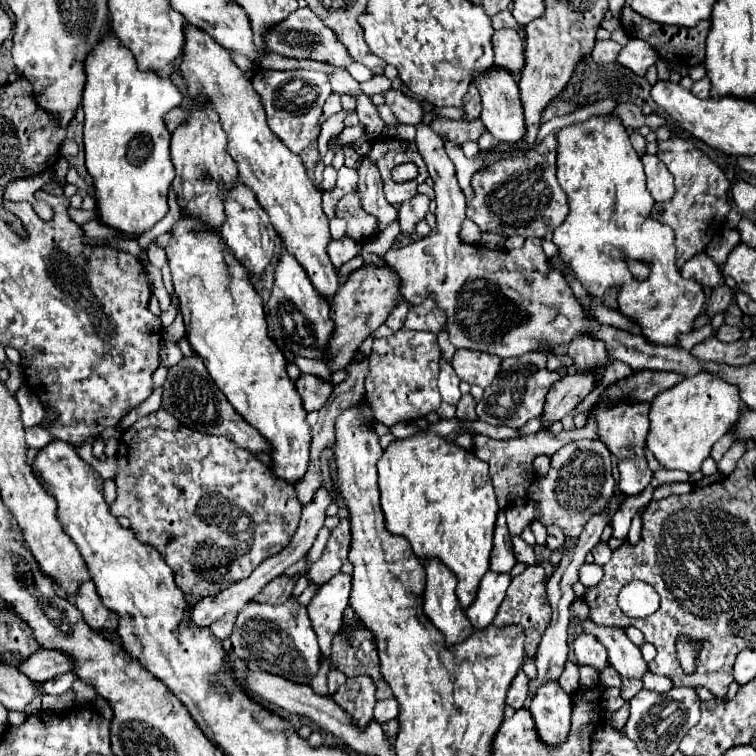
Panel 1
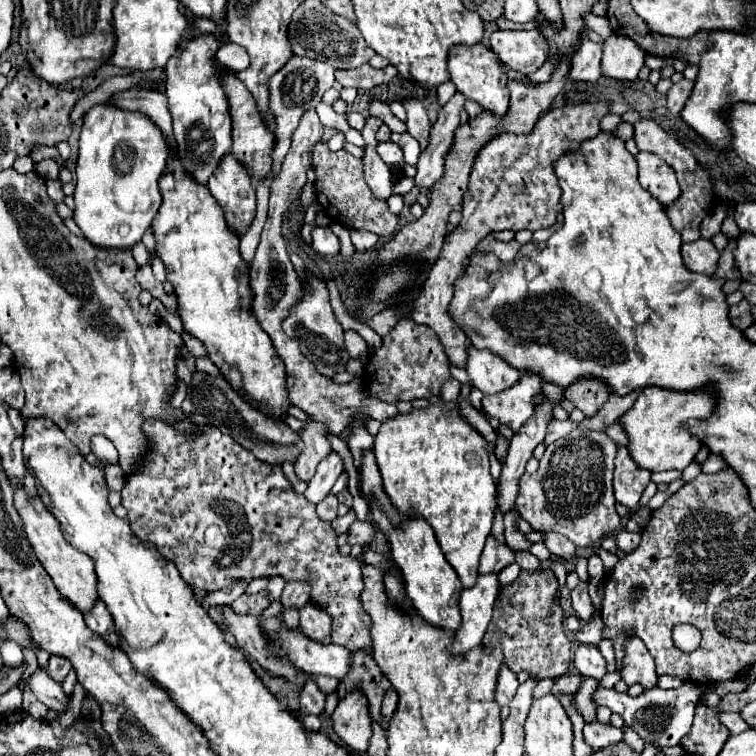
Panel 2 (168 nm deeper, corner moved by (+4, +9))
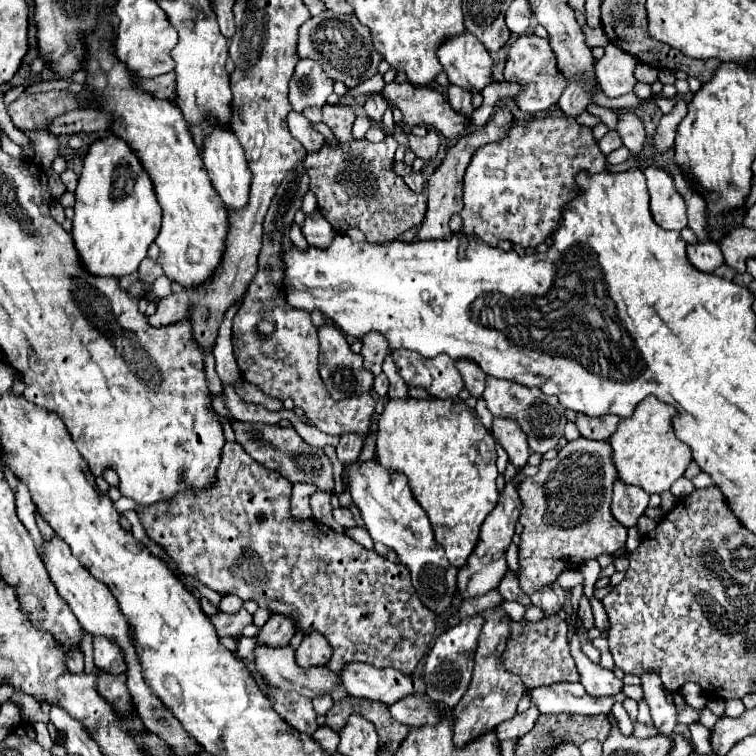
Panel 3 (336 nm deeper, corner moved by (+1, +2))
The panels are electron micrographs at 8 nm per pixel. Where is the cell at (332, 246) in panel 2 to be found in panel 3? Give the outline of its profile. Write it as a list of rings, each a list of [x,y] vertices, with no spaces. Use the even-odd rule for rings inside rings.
[[[315,210],[313,214],[307,214],[307,218],[305,218],[301,230],[303,230],[305,240],[307,240],[311,246],[317,246],[317,248],[329,246],[329,242],[331,242],[333,236],[335,236],[333,226],[329,226],[329,222],[323,218],[323,214],[321,214],[319,210]]]

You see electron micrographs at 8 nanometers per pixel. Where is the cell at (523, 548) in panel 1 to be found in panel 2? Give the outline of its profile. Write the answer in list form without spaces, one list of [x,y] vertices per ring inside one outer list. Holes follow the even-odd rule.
[[[516,551],[516,563],[522,567],[522,569],[534,569],[538,567],[540,563],[534,563],[534,555],[530,551]]]

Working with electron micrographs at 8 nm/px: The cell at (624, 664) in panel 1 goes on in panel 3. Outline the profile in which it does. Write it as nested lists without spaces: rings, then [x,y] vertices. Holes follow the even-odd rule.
[[[641,674],[641,688],[645,692],[645,700],[651,708],[651,718],[657,730],[665,736],[675,738],[675,726],[677,726],[677,708],[675,702],[669,698],[669,690],[665,690],[663,682],[657,678],[657,674]]]

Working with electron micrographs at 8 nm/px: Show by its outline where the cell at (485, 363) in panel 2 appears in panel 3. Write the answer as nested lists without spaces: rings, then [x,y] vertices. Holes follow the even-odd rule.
[[[487,378],[483,400],[493,416],[511,418],[519,424],[519,428],[527,434],[527,442],[529,442],[529,448],[533,452],[545,454],[547,450],[557,448],[559,440],[563,438],[563,428],[567,424],[565,408],[557,402],[557,398],[547,396],[537,388],[527,388],[527,386],[521,386],[517,382],[509,382],[509,380]]]

